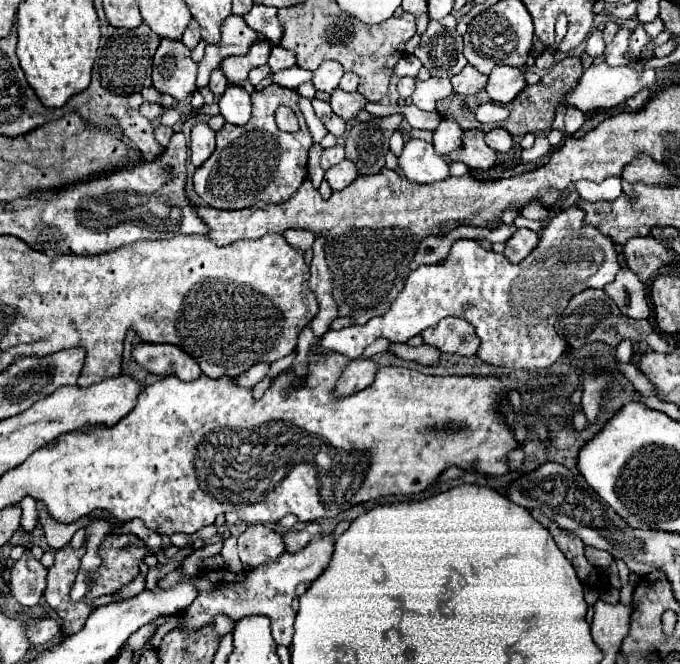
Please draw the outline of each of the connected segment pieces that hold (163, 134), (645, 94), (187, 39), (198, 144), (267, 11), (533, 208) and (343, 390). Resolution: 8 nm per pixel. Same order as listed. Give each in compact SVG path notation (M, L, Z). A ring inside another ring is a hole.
M158 124L158 126L154 126L154 138L156 138L156 142L160 144L160 146L168 146L168 142L170 142L170 138L172 138L172 128L168 128L168 126L162 126L162 124Z
M644 88L644 90L640 90L636 96L632 96L632 98L628 98L628 106L632 108L632 110L638 110L638 108L642 108L646 102L648 102L648 98L650 98L650 90L648 88Z
M192 20L192 22L188 24L188 28L186 28L184 36L182 36L182 44L184 44L186 48L190 48L190 50L192 50L198 42L200 42L200 26L198 26L198 22L196 22L196 20Z
M198 122L194 128L192 128L192 136L190 136L190 158L192 158L192 164L198 168L202 166L208 156L214 152L214 130L204 124L204 122Z
M254 4L252 10L244 16L244 20L252 30L256 30L266 40L270 40L272 44L280 44L280 38L282 38L284 30L278 22L278 10L276 8Z
M528 204L528 206L524 206L522 216L530 218L530 220L546 220L550 216L550 212L548 212L548 208L540 208L540 204Z
M362 358L352 360L350 366L338 378L338 382L334 386L334 396L344 398L348 394L364 390L366 386L372 384L376 372L378 372L378 364L374 364L372 360L362 360Z

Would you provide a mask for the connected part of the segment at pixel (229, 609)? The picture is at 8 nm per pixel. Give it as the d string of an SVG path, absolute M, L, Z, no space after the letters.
M320 534L314 540L310 540L304 550L298 550L294 554L284 552L276 562L264 564L250 572L232 574L228 570L206 570L206 572L202 572L202 576L188 578L184 574L180 574L180 570L174 570L168 576L164 576L158 582L158 586L170 588L178 582L192 580L200 588L200 596L184 610L184 624L180 626L182 630L196 630L204 624L210 624L216 614L226 614L234 620L240 620L244 616L268 616L272 622L272 636L274 636L276 644L290 648L292 636L294 636L292 626L294 626L294 616L296 616L290 606L294 600L294 590L300 582L304 582L304 584L314 582L320 576L320 572L326 570L330 556L332 556L332 548L334 548L332 534Z

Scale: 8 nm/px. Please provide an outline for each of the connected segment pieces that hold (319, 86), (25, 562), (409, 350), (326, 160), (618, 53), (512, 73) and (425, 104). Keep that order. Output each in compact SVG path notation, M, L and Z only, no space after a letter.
M322 62L314 72L312 72L312 84L316 90L322 90L322 92L332 92L340 78L342 78L344 70L340 68L340 64L336 62Z
M26 544L26 554L22 554L22 558L16 560L16 564L12 566L10 576L12 596L24 606L36 606L46 588L46 574L48 570L38 560L32 558L30 546Z
M392 342L388 350L390 350L394 356L402 358L402 360L412 360L412 362L418 362L418 364L422 364L422 366L434 366L434 364L438 364L440 354L442 354L438 348L428 346L428 344L408 346L408 344L396 344L396 342Z
M334 146L334 148L328 148L328 150L322 152L320 166L322 166L324 170L328 170L330 166L334 166L334 164L338 164L338 162L342 162L342 160L344 160L344 148L342 148L342 146Z
M620 28L620 32L616 34L616 38L606 46L604 60L610 66L626 66L626 64L632 62L630 48L628 48L630 36L632 36L632 30L630 28Z
M500 66L500 68L492 68L492 72L488 74L486 92L494 102L508 104L516 98L516 94L524 86L526 86L526 82L524 82L524 74L520 68Z
M430 78L426 82L416 82L416 90L412 94L412 104L420 110L432 112L436 110L436 102L444 100L452 94L452 84L448 78Z

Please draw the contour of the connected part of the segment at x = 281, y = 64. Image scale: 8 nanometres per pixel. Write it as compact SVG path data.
M272 46L272 54L270 54L268 64L270 64L272 72L286 70L286 68L292 68L296 64L296 56L292 52L288 52L286 48L282 48L282 46Z

